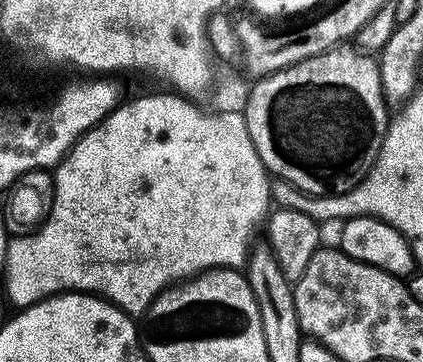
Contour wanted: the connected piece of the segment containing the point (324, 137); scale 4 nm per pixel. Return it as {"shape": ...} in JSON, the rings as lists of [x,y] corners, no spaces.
{"shape":[[[342,44],[337,49],[328,50],[326,54],[315,56],[303,64],[281,70],[277,74],[272,74],[269,78],[260,79],[252,87],[250,102],[247,104],[244,115],[247,132],[251,132],[251,140],[270,175],[282,182],[289,182],[296,190],[302,190],[304,194],[312,194],[314,198],[350,194],[359,184],[363,184],[363,180],[371,173],[374,164],[379,160],[379,152],[383,148],[383,140],[387,136],[391,121],[391,111],[383,96],[383,76],[381,75],[380,61],[372,53],[364,53],[349,44]]]}

